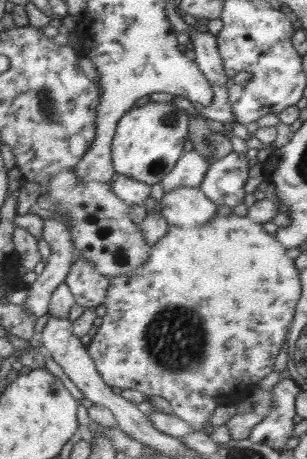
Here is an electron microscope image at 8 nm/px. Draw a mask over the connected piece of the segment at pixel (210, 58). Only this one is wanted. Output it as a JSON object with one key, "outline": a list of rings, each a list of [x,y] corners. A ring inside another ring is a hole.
{"outline":[[[190,26],[188,33],[191,50],[195,52],[195,63],[205,74],[207,81],[221,87],[226,87],[227,82],[233,83],[233,78],[225,73],[216,37],[208,31],[197,31],[195,26]]]}

